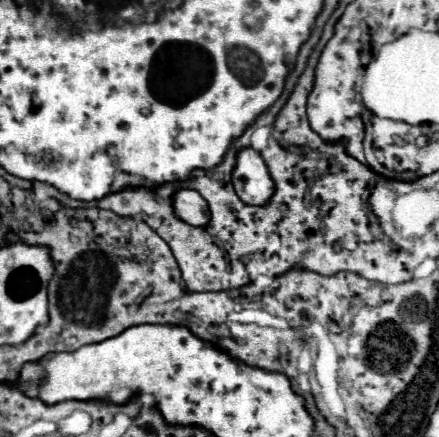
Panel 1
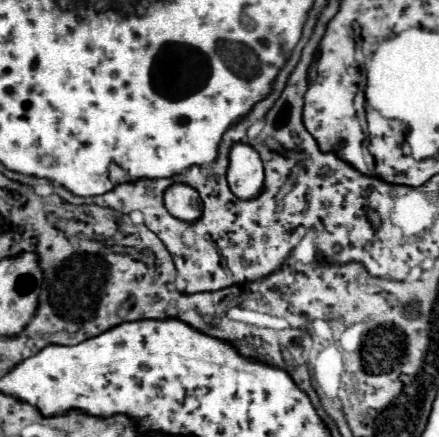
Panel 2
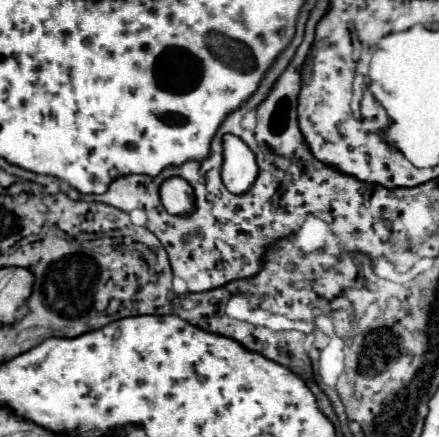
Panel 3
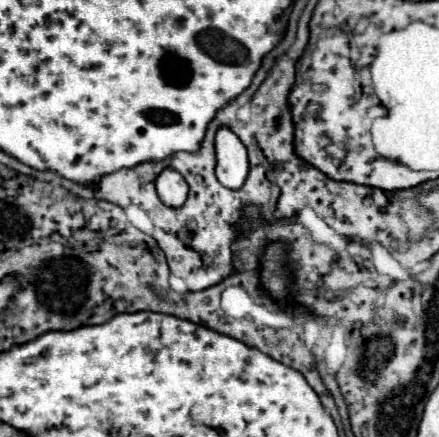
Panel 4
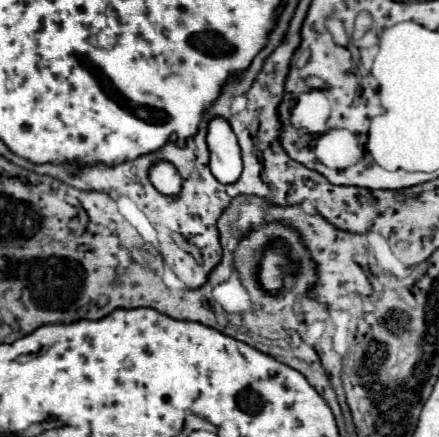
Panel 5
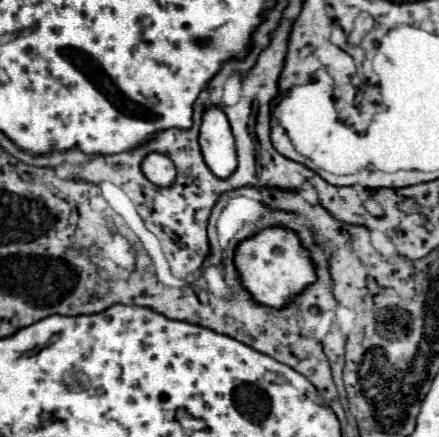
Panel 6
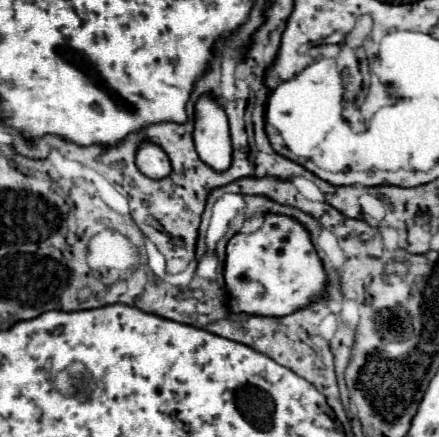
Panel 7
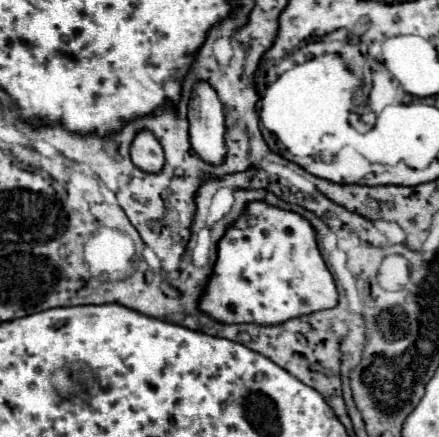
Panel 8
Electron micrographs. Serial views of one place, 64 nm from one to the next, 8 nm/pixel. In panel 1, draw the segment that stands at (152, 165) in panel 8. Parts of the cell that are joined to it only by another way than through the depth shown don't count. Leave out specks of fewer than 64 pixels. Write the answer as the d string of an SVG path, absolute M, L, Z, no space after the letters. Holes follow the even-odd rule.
M180 190L174 196L174 212L180 220L192 226L208 226L208 202L196 190Z

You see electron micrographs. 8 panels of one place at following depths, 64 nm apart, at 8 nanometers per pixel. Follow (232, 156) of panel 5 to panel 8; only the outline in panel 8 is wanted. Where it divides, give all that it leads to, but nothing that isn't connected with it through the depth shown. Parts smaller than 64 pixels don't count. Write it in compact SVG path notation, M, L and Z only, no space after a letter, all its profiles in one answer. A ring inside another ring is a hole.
M206 82L196 84L194 92L188 104L190 144L206 164L222 164L226 160L224 106Z

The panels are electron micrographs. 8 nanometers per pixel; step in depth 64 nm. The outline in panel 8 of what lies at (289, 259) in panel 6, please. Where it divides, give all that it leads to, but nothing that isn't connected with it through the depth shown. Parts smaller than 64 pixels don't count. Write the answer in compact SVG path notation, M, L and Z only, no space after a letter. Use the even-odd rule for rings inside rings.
M264 202L248 204L246 214L256 216L256 226L250 228L228 228L224 238L218 242L218 260L210 278L210 284L202 296L200 308L206 310L210 316L218 318L226 324L242 324L242 322L256 322L256 324L280 324L290 318L334 308L338 304L338 294L334 280L320 256L314 228L308 220L300 214L286 212Z

